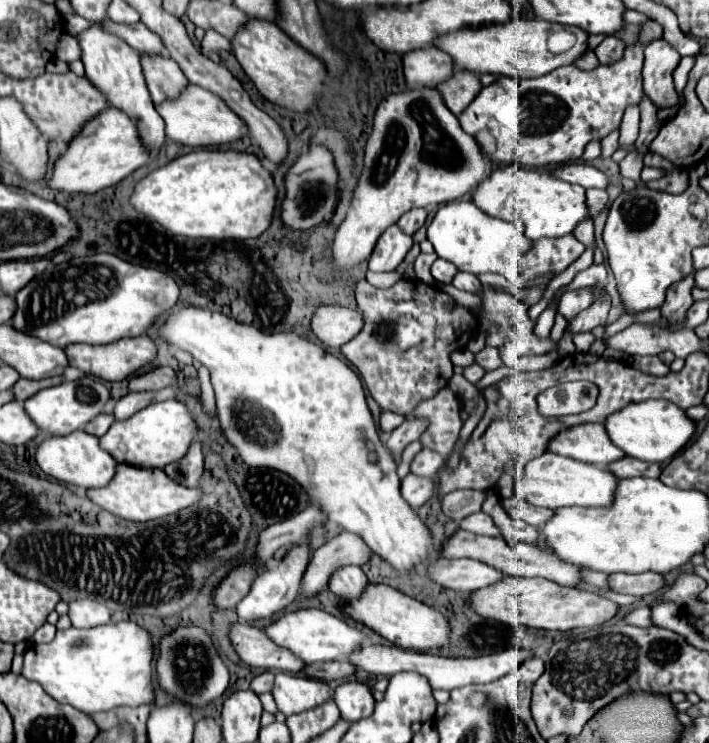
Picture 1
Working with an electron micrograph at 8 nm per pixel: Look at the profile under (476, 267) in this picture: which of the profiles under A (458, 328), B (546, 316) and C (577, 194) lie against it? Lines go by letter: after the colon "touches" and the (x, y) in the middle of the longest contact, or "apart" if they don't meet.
A: apart
B: apart
C: touches (501, 219)

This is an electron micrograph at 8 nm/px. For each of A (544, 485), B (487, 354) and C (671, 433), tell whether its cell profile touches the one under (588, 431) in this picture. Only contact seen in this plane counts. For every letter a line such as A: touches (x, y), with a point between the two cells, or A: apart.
A: touches (577, 459)
B: apart
C: touches (612, 440)

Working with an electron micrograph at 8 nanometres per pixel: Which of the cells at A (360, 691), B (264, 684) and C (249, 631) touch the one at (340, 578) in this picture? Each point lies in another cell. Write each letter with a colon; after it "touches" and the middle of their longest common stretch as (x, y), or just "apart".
A: apart
B: apart
C: apart

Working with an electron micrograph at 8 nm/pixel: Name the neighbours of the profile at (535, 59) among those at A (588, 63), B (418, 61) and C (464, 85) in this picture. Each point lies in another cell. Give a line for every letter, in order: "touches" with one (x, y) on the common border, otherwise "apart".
A: touches (579, 57)
B: touches (447, 54)
C: touches (466, 70)

